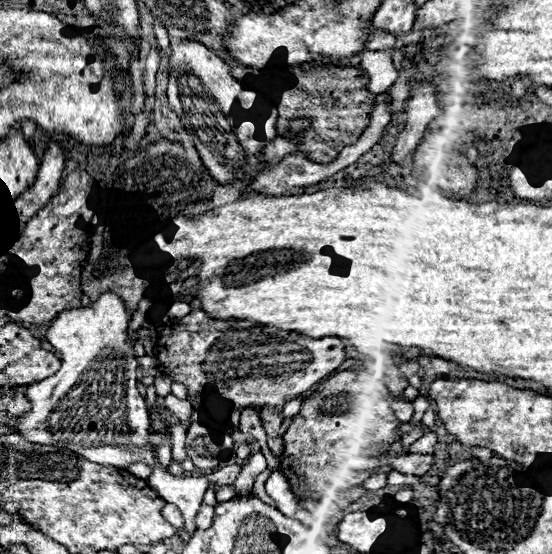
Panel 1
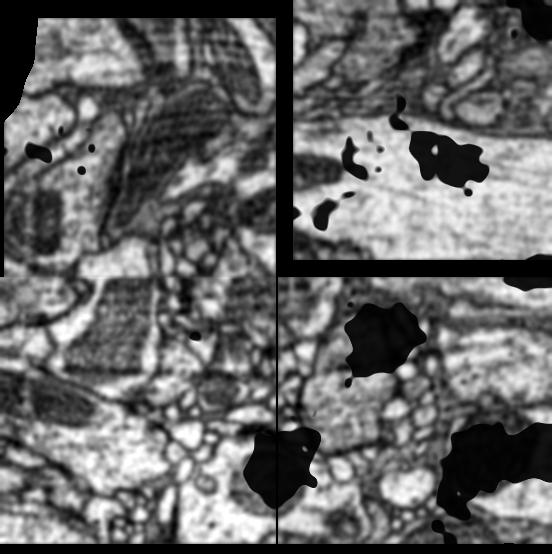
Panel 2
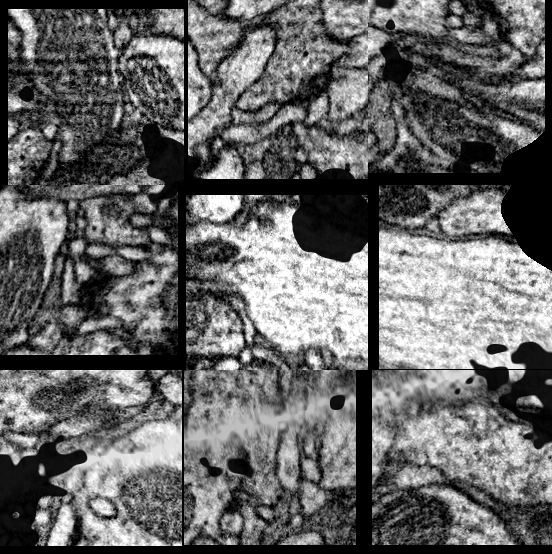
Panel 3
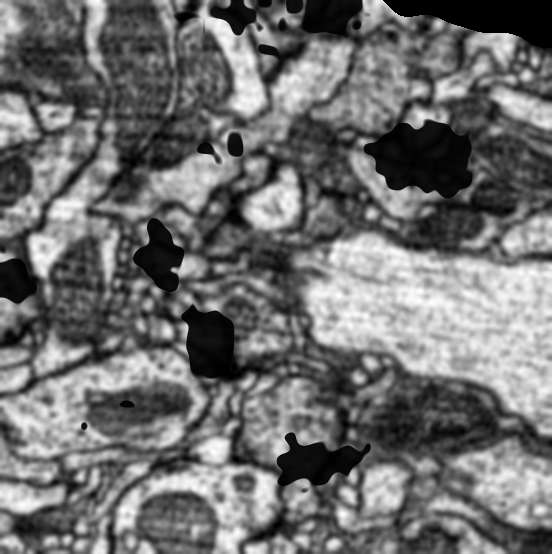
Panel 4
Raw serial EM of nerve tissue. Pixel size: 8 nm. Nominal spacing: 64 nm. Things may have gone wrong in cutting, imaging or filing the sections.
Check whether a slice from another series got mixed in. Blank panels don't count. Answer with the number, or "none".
none

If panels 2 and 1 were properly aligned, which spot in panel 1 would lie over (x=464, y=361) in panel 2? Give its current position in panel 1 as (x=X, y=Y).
(x=460, y=411)

